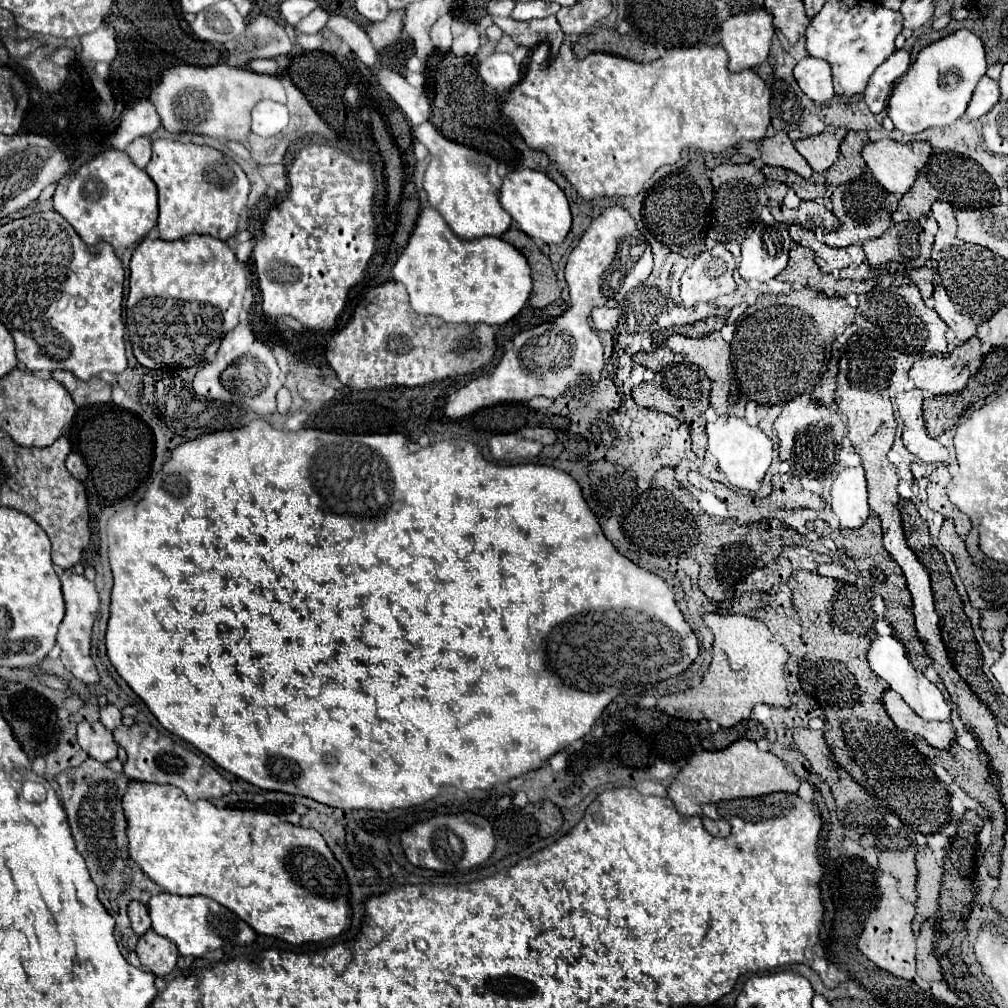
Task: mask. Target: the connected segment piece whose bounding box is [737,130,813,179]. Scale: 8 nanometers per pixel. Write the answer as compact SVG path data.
M775 132L767 138L763 138L761 142L741 142L739 152L751 156L753 160L759 158L763 160L767 166L779 166L779 168L787 168L793 170L797 174L801 174L803 178L810 178L813 174L811 166L807 164L807 160L795 150L793 142L787 138L787 132Z

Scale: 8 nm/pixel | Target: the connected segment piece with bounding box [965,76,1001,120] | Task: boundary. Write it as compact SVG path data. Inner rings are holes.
M983 76L983 78L979 80L975 92L973 92L973 98L971 98L971 102L969 102L969 108L967 108L965 116L967 116L969 120L981 118L983 114L987 114L987 112L999 102L999 96L1001 96L1001 92L999 92L999 82L995 82L995 80L989 78L989 76Z

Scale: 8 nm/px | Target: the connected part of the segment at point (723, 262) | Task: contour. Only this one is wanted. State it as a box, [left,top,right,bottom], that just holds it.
[681,244,737,304]

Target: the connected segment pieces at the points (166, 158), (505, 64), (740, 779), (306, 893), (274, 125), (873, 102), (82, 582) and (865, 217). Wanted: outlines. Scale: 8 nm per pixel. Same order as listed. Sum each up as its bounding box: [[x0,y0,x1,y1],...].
[[145,138,251,240],[479,54,521,92],[667,740,799,816],[121,780,351,944],[251,100,289,138],[865,50,909,114],[57,568,99,684],[823,172,900,248]]

